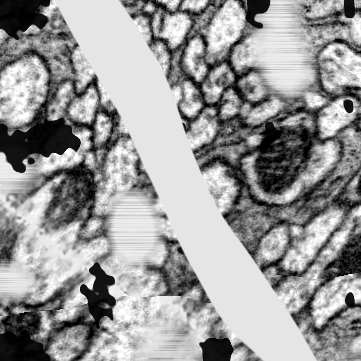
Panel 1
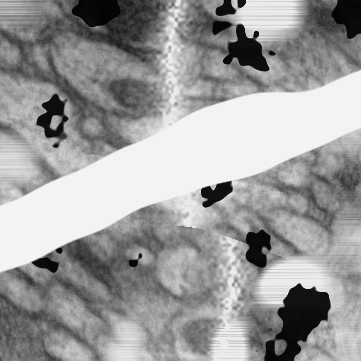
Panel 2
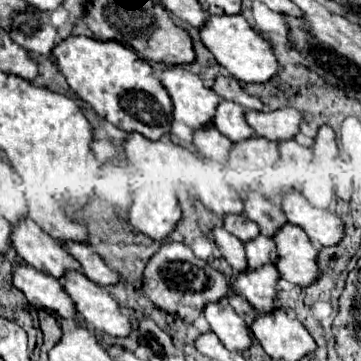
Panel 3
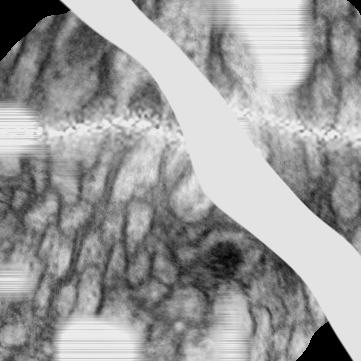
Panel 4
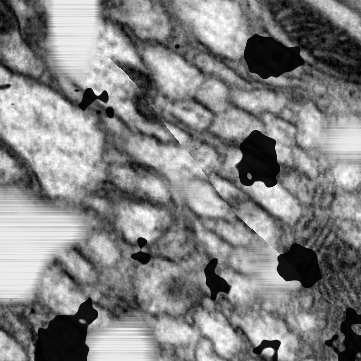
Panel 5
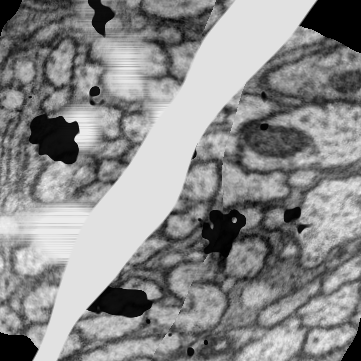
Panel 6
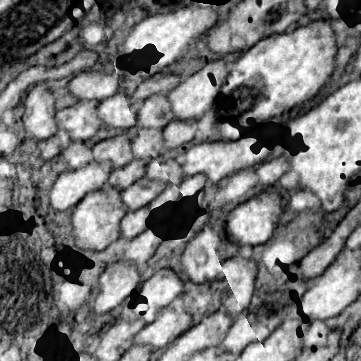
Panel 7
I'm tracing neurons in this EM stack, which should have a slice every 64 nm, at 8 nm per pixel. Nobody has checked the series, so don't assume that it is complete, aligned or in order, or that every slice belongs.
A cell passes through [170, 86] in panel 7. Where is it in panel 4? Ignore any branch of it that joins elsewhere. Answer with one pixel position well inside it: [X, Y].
[37, 166]

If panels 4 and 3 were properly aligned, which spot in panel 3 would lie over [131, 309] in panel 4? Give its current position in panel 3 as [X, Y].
[275, 248]

